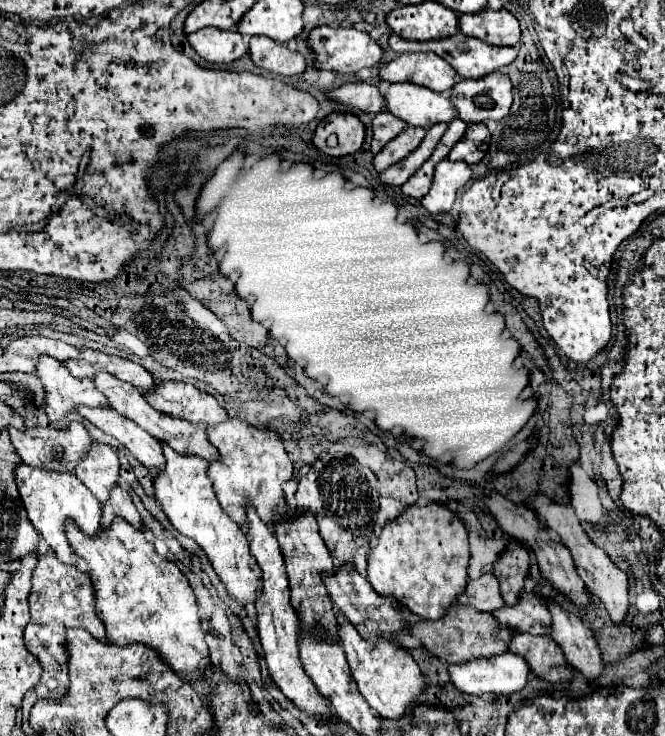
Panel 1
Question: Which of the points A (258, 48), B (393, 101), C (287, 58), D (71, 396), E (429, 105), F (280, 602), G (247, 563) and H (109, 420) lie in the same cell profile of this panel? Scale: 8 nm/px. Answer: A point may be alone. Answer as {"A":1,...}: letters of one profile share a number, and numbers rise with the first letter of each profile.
{"A":1,"B":2,"C":1,"D":3,"E":2,"F":4,"G":5,"H":6}

